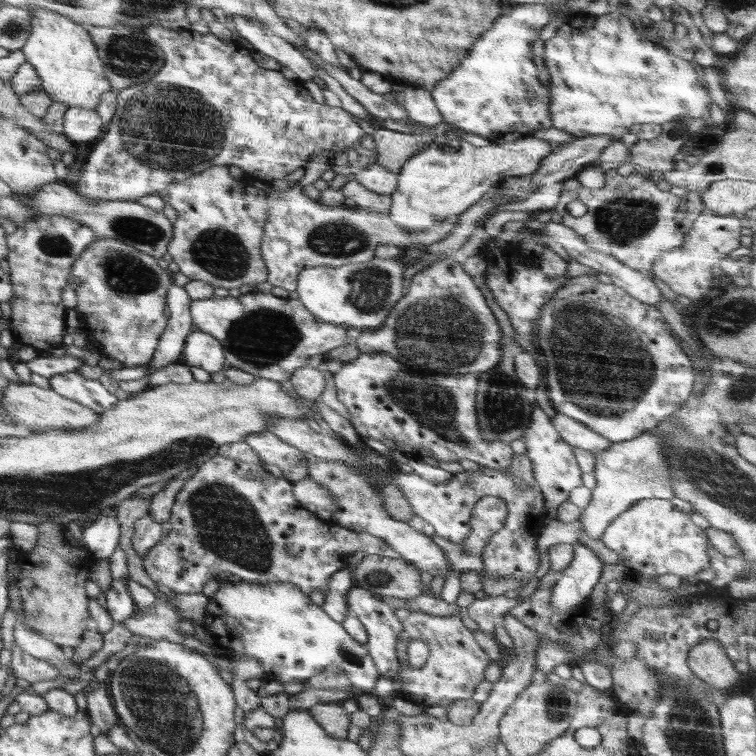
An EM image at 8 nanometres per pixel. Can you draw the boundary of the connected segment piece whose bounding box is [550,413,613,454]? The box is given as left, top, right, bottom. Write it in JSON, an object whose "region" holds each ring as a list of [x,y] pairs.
{"region":[[[561,413],[550,418],[550,424],[560,434],[562,440],[572,448],[579,447],[596,454],[608,450],[613,444],[598,432],[590,430],[586,425]]]}

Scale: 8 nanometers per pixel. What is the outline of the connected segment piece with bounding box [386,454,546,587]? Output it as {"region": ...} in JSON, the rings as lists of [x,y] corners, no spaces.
{"region":[[[526,454],[516,455],[511,461],[509,472],[486,468],[478,471],[464,471],[452,475],[442,484],[435,484],[418,475],[403,473],[398,465],[386,476],[386,484],[400,486],[415,516],[428,522],[436,535],[460,544],[470,535],[471,518],[476,515],[475,504],[484,497],[501,498],[507,506],[505,525],[494,532],[483,548],[483,576],[489,579],[513,578],[519,586],[525,587],[539,567],[537,540],[546,523],[545,498],[535,481],[532,462]]]}

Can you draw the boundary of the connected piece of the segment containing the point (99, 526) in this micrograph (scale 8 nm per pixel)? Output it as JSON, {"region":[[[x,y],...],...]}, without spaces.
{"region":[[[100,516],[94,523],[83,525],[83,544],[96,559],[109,558],[119,546],[120,524],[115,517]]]}

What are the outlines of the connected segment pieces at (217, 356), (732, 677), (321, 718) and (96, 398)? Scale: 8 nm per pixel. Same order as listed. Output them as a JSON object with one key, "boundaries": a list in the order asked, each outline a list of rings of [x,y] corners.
{"boundaries":[[[[192,331],[186,337],[181,361],[188,366],[198,366],[208,371],[220,372],[226,369],[227,354],[222,343],[206,332]]],[[[703,640],[692,647],[687,664],[701,681],[713,688],[724,691],[740,680],[740,674],[730,662],[727,652],[715,640]]],[[[339,702],[315,704],[308,709],[312,718],[328,733],[337,739],[346,739],[349,729],[349,714]]],[[[74,371],[52,376],[49,380],[50,389],[56,394],[92,409],[98,415],[119,402],[98,379],[84,378]]]]}

